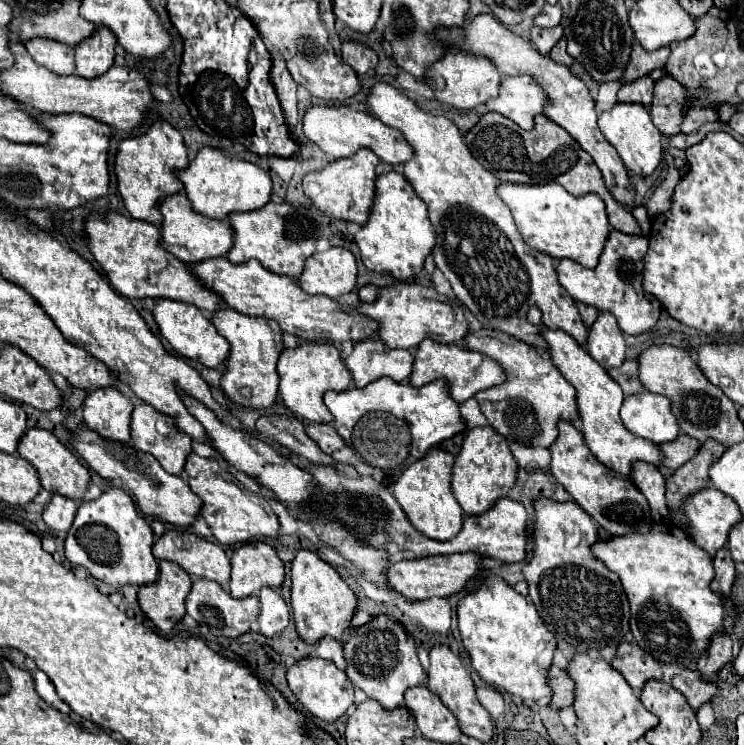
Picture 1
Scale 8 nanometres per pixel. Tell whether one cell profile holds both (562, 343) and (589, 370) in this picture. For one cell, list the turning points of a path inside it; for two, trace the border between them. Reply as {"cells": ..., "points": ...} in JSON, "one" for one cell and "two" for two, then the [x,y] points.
{"cells":"one","points":[[579,353]]}

